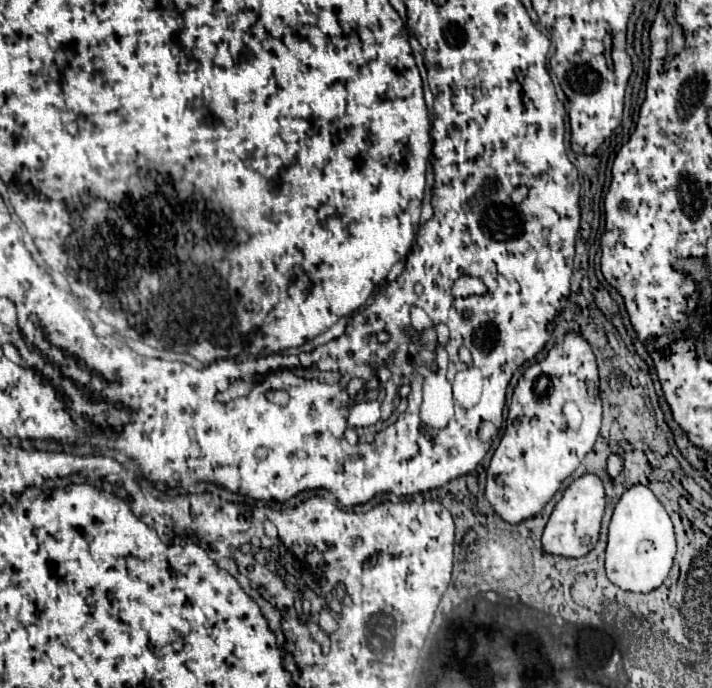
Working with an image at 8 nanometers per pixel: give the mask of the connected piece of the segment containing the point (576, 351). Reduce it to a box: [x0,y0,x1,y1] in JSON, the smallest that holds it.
[484,334,603,524]

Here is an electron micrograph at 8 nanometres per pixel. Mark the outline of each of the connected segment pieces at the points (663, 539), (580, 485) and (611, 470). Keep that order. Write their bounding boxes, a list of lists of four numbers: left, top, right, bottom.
[[606,484,676,594],[542,474,604,558],[607,454,623,478]]

